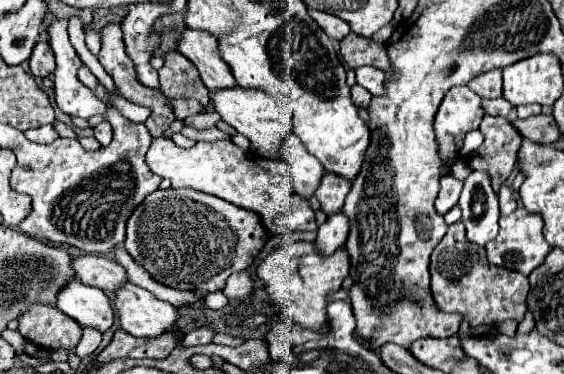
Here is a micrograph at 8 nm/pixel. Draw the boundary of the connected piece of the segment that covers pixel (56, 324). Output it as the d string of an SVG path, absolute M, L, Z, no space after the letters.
M30 305L30 309L18 317L18 323L18 331L28 341L46 349L66 347L72 351L82 335L82 325L52 305Z

